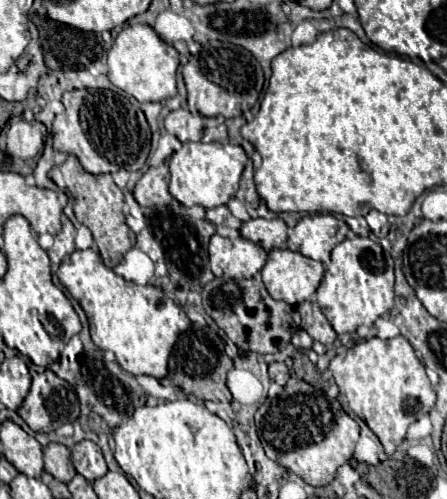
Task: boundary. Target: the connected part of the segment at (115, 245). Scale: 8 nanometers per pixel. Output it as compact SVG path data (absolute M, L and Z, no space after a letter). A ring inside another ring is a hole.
M68 156L68 159L60 169L50 173L49 176L54 183L60 188L68 188L68 192L76 198L74 202L74 214L76 220L84 226L90 228L94 242L98 247L98 252L104 260L104 264L108 268L114 268L124 252L128 252L135 244L135 234L128 230L126 222L124 222L124 214L122 214L122 206L124 206L124 198L122 198L122 190L114 184L110 174L100 174L100 176L90 176L78 162L76 156ZM112 182L112 188L108 188Z

